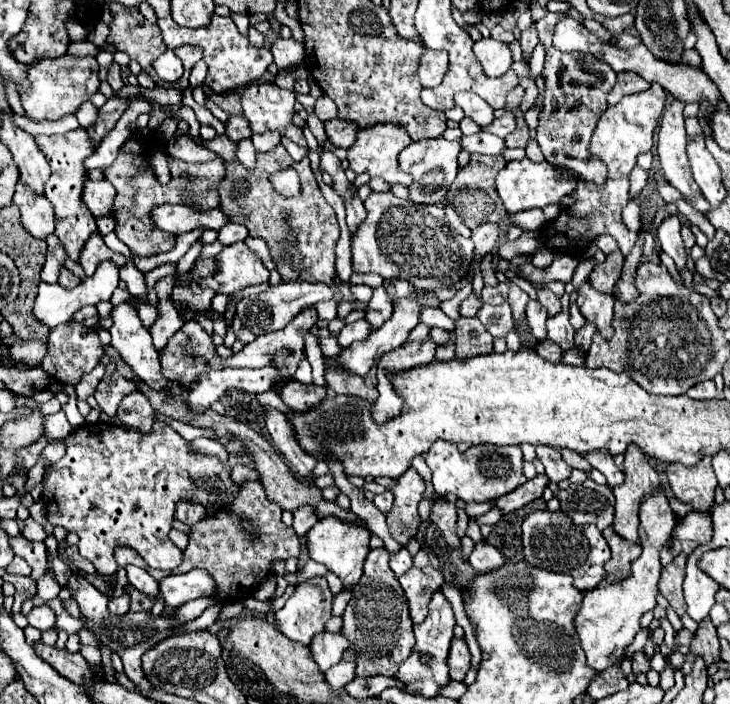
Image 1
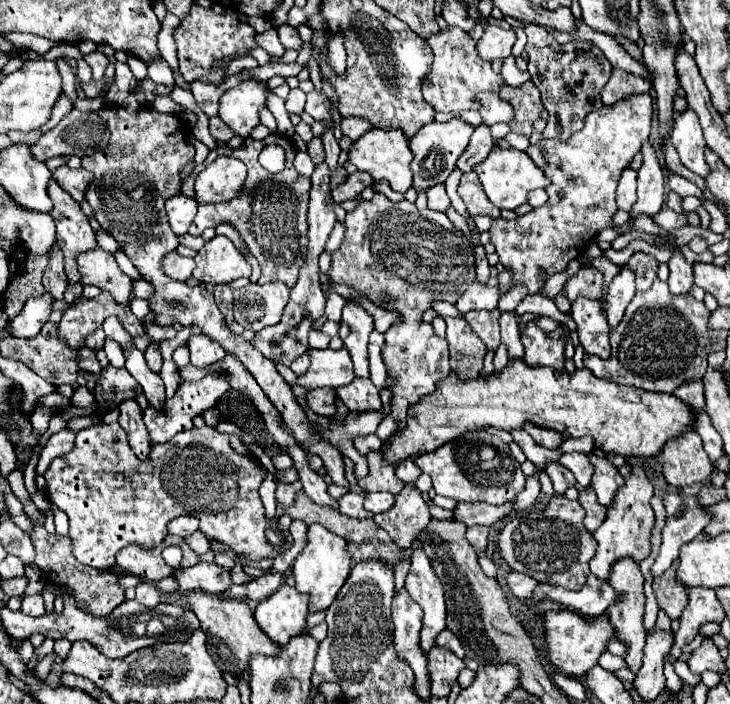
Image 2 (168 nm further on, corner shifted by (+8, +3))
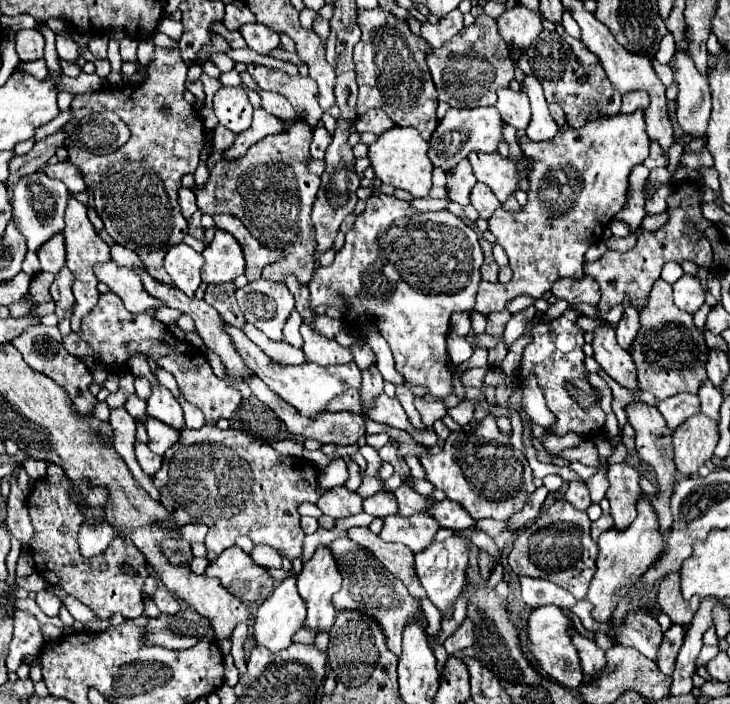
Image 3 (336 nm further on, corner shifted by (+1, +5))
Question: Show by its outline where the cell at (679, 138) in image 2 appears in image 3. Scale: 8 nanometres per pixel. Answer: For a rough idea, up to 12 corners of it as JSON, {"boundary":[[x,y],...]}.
{"boundary":[[677,42],[677,120],[685,134],[705,138],[711,114],[707,78]]}

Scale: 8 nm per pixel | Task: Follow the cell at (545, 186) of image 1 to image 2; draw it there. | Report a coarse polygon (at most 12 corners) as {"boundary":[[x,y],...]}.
{"boundary":[[496,148],[472,168],[496,208],[550,182],[526,152]]}

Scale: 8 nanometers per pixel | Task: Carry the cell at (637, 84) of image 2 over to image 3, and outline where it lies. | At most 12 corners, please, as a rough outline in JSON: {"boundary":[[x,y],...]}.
{"boundary":[[641,90],[623,96],[621,114],[647,110],[649,96]]}

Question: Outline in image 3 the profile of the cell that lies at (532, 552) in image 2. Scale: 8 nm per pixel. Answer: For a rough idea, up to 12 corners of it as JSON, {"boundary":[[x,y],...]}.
{"boundary":[[559,500],[521,530],[517,576],[583,600],[597,570],[589,516]]}

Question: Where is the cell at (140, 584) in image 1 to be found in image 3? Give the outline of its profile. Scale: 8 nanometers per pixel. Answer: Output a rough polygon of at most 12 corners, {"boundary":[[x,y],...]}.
{"boundary":[[165,586],[157,588],[153,600],[163,614],[173,616],[183,610]]}

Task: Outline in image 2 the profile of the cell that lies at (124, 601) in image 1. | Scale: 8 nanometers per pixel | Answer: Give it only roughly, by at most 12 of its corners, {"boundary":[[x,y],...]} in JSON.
{"boundary":[[34,524],[34,564],[81,608],[108,616],[124,602],[114,570],[78,564],[70,538]]}

